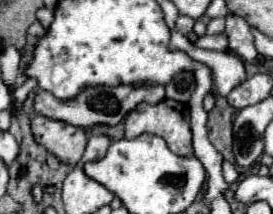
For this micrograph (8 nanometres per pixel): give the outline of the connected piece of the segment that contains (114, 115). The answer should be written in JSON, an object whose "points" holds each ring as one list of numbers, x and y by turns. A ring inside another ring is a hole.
{"points":[[117,85,117,87,89,87,85,91,81,91,77,97,69,99,69,101,59,101,57,97,53,97,51,93,39,91,35,95,35,111,39,115,51,117,51,119,59,119,59,121,67,121,75,127,91,127,97,123,105,123,105,125,117,125,121,119,125,119,125,115,129,111,133,111,141,101,147,103,159,103,165,99,165,87,161,85,153,85,153,87,131,87,131,85]]}

